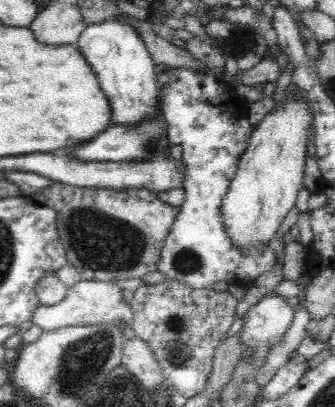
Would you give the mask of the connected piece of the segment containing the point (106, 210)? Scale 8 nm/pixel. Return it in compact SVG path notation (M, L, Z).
M53 181L53 185L45 187L41 194L45 196L44 205L55 210L59 216L57 234L65 248L68 263L77 268L83 280L89 281L135 280L155 271L163 243L179 213L179 207L163 203L156 193L145 189L90 189Z

